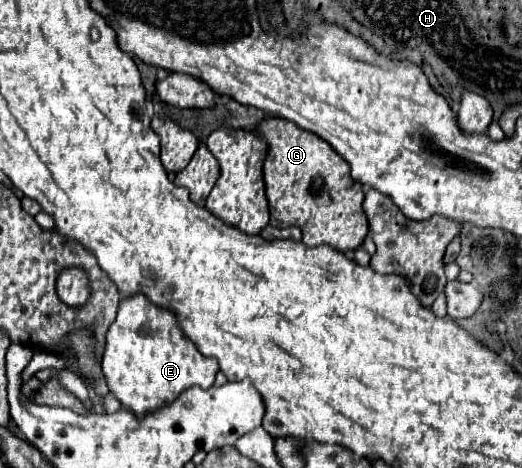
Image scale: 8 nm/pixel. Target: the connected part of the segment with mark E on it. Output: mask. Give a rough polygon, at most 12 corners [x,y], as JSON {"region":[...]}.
{"region":[[143,294],[121,300],[101,366],[139,418],[191,386],[203,356],[175,314]]}

